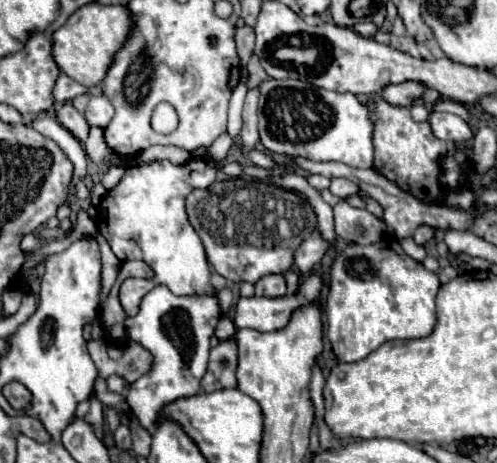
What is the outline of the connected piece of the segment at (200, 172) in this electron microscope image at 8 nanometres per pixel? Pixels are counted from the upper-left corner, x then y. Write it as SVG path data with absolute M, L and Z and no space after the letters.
M193 157L183 165L173 165L169 161L157 161L143 167L129 167L111 193L103 197L99 203L99 219L107 231L99 231L111 245L113 253L121 259L141 259L155 271L155 285L165 285L171 289L173 295L215 295L215 287L211 285L211 269L207 263L205 247L191 227L187 213L185 213L185 197L193 189L207 189L217 179L219 165L213 159Z

